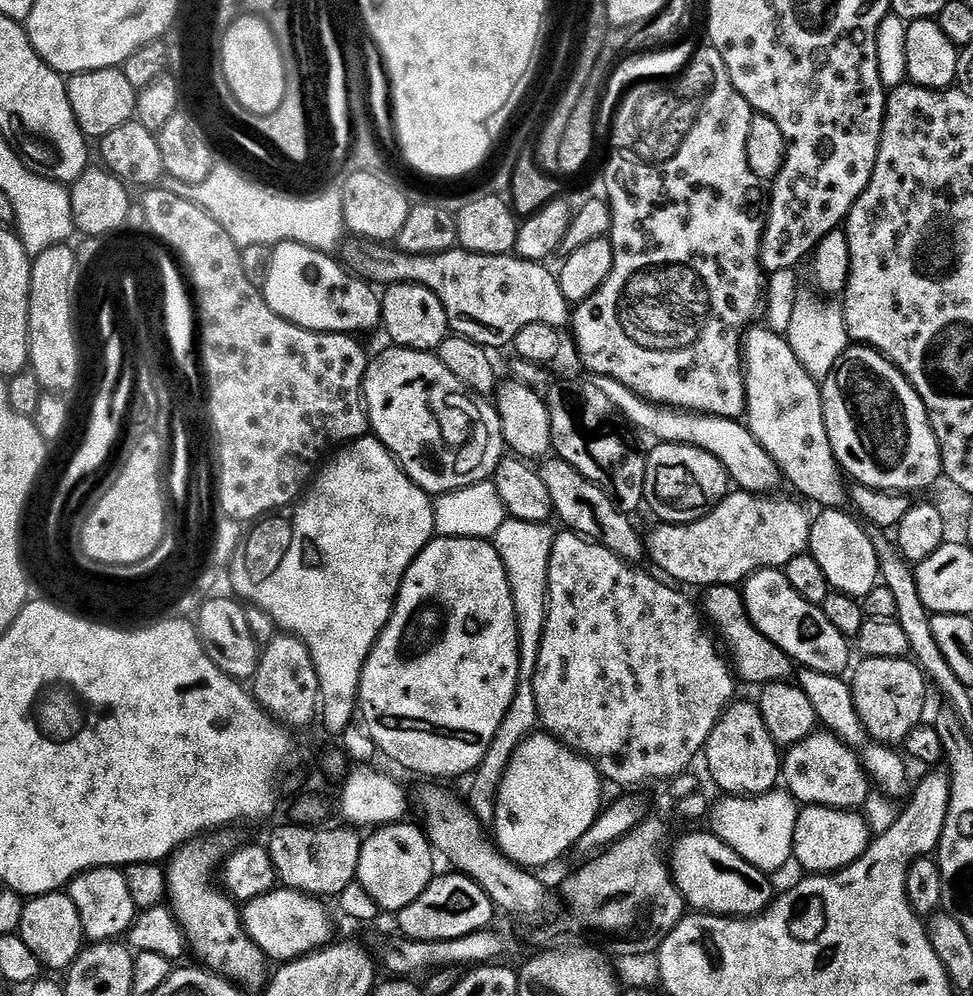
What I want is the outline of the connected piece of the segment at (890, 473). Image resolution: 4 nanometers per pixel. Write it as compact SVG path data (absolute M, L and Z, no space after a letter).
M852 346L836 365L832 376L844 400L844 412L852 420L852 432L864 448L864 456L872 460L876 476L888 480L877 491L889 494L913 494L941 479L940 444L932 429L932 421L920 395L892 361L867 346Z

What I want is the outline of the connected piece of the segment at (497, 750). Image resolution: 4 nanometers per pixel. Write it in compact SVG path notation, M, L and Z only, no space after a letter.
M508 518L496 531L494 537L495 546L506 566L508 585L514 598L516 629L520 635L520 684L516 687L514 702L506 714L484 763L480 765L474 776L476 781L472 784L470 804L480 814L493 811L510 758L538 728L540 711L536 705L536 695L532 682L536 678L536 663L540 653L540 643L544 637L544 623L548 617L548 567L550 566L550 554L554 539L554 532L551 532L550 529L548 524L535 524L534 522L522 522Z

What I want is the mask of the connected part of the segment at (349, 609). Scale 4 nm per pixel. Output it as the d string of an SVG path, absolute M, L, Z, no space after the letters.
M375 438L349 443L331 459L311 481L306 492L308 501L296 508L300 515L296 544L292 544L284 568L256 592L255 607L263 608L281 633L294 635L307 646L316 672L324 672L324 676L332 676L332 680L336 680L336 672L340 672L340 680L344 680L344 688L348 688L352 680L360 680L356 677L356 668L364 670L380 632L392 617L392 606L406 570L434 538L436 510L429 493L423 492L405 474L395 456Z

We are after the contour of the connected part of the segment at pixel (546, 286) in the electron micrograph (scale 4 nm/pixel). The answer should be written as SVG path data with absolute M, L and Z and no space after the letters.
M352 238L343 245L343 263L347 271L357 280L365 281L373 286L391 286L393 284L421 284L428 288L442 302L446 310L448 327L457 336L465 336L478 342L484 348L507 349L514 337L531 324L548 324L551 328L564 330L570 324L570 305L562 294L560 281L543 263L534 260L521 260L515 254L506 256L483 256L467 250L439 252L436 256L411 256L397 250L384 242Z

